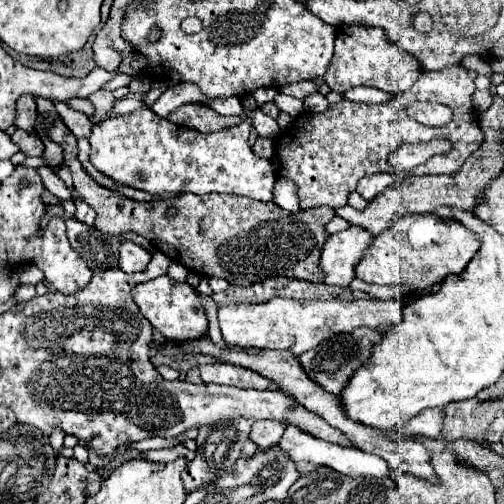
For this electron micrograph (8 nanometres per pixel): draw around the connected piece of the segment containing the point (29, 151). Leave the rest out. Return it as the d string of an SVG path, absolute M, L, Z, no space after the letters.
M16 129L16 133L12 135L12 141L16 141L20 145L20 149L30 157L44 153L44 143L36 133L28 133L24 129Z

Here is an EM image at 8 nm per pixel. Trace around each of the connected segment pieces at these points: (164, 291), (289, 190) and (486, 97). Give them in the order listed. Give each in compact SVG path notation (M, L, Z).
M168 275L156 277L152 281L140 283L132 289L132 297L140 307L142 317L146 317L154 329L158 329L168 341L194 341L206 335L208 317L204 305L200 303L196 291L188 283L178 283Z
M278 179L276 181L276 193L278 193L278 197L276 197L274 203L278 203L282 209L292 211L292 213L300 209L298 199L296 199L296 187L292 183L288 183L284 179Z
M476 90L472 95L472 103L478 112L484 112L492 104L492 97L489 90Z

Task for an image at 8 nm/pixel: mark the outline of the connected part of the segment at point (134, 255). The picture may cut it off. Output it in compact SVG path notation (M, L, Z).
M131 240L122 241L120 245L119 268L125 273L144 271L152 259L152 253L144 250Z

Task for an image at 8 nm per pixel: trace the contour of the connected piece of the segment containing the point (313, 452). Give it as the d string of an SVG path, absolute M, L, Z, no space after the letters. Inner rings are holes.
M288 425L278 447L284 449L292 457L292 461L296 461L296 467L300 467L302 473L308 473L320 465L326 465L326 467L332 467L334 471L338 471L342 475L350 475L350 477L360 477L360 475L364 475L364 477L386 477L386 475L390 475L390 467L384 459L380 459L372 453L366 453L362 449L356 449L356 447L342 447L336 443L318 439L318 437L302 431L296 425Z

